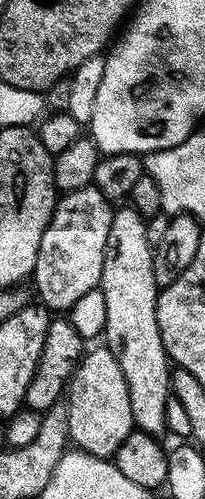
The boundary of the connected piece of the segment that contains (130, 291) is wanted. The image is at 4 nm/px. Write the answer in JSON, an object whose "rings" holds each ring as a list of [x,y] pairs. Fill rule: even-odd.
{"rings":[[[129,204],[119,205],[112,216],[112,228],[108,228],[108,244],[104,248],[104,272],[100,287],[108,311],[104,345],[116,356],[124,372],[135,427],[145,434],[162,436],[166,430],[166,409],[172,406],[172,363],[156,324],[160,287],[156,284],[154,247],[150,244],[146,223],[147,219]]]}

